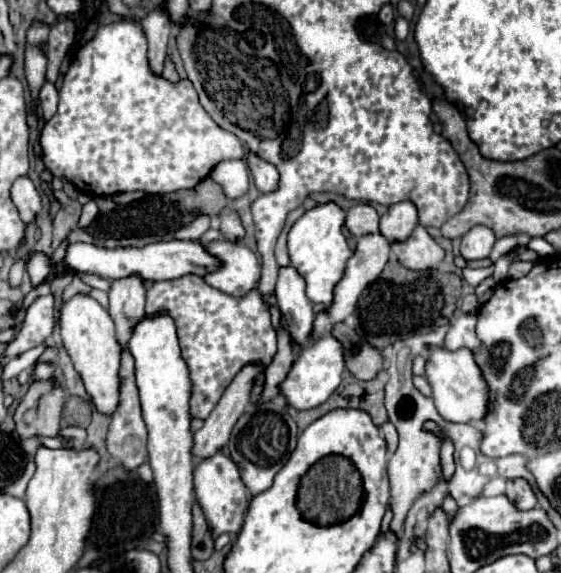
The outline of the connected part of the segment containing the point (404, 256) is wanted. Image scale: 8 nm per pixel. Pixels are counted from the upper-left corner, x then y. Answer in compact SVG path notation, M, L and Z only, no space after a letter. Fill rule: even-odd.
M417 226L405 242L391 244L391 250L395 252L397 260L409 270L437 268L445 258L445 250L427 234L423 226Z

